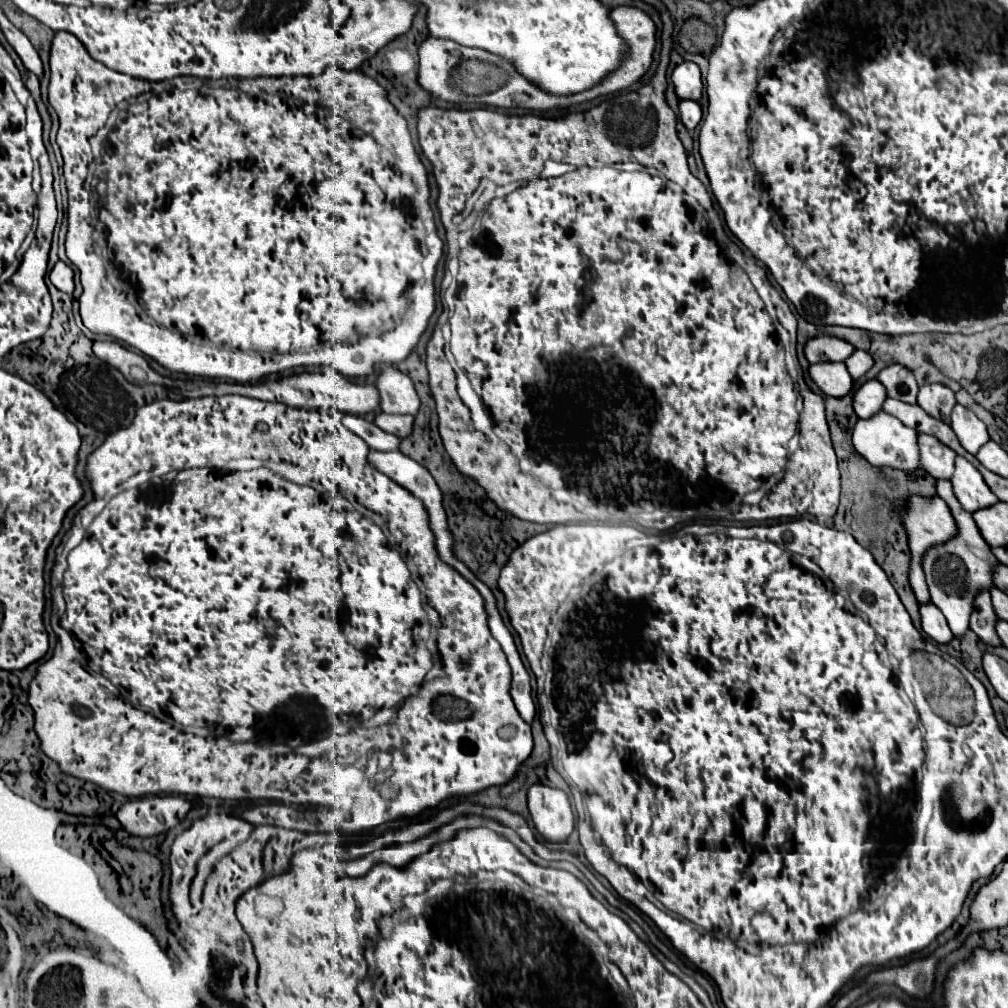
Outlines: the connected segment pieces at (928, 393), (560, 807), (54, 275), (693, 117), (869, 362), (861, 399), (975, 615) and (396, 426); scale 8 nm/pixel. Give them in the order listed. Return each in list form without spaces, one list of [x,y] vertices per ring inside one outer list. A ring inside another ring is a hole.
[[[925,384],[919,388],[917,394],[917,406],[921,406],[929,416],[945,422],[949,422],[949,408],[953,408],[955,396],[949,388],[943,384]]]
[[[533,784],[529,788],[529,814],[535,830],[547,842],[565,842],[575,828],[575,816],[569,796],[561,790]]]
[[[57,262],[49,274],[53,286],[61,292],[67,292],[67,294],[73,294],[75,290],[75,284],[73,284],[73,270],[65,264],[65,262]]]
[[[693,100],[679,102],[679,116],[681,116],[683,126],[689,132],[693,132],[695,126],[701,122],[701,106],[699,106],[699,102],[693,102]]]
[[[855,350],[847,360],[845,366],[849,370],[849,374],[857,380],[859,376],[863,376],[871,366],[873,366],[873,358],[865,352],[865,350]]]
[[[867,380],[863,386],[859,386],[853,392],[853,412],[859,418],[869,418],[881,410],[881,404],[885,398],[887,398],[885,388],[881,388],[877,380]]]
[[[979,590],[979,594],[973,600],[973,612],[969,618],[969,628],[977,632],[977,636],[989,644],[989,646],[999,646],[1001,640],[997,640],[997,634],[993,632],[993,622],[997,622],[997,616],[991,608],[991,596],[985,590]]]
[[[379,412],[375,416],[375,424],[389,434],[395,434],[397,438],[401,436],[409,436],[409,432],[413,430],[413,416],[409,414],[385,414]]]

